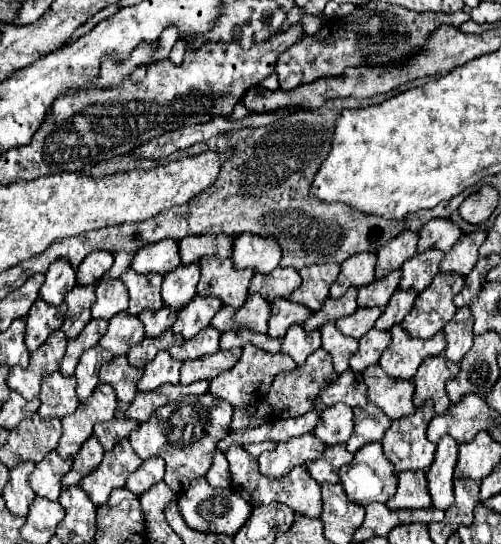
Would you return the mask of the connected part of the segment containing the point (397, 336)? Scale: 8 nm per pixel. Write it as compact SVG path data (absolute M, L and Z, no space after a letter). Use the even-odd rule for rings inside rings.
M396 324L390 334L392 342L380 356L380 366L386 370L386 374L402 380L412 380L418 366L426 358L438 356L446 346L442 332L428 340L416 340L402 328L402 324Z

